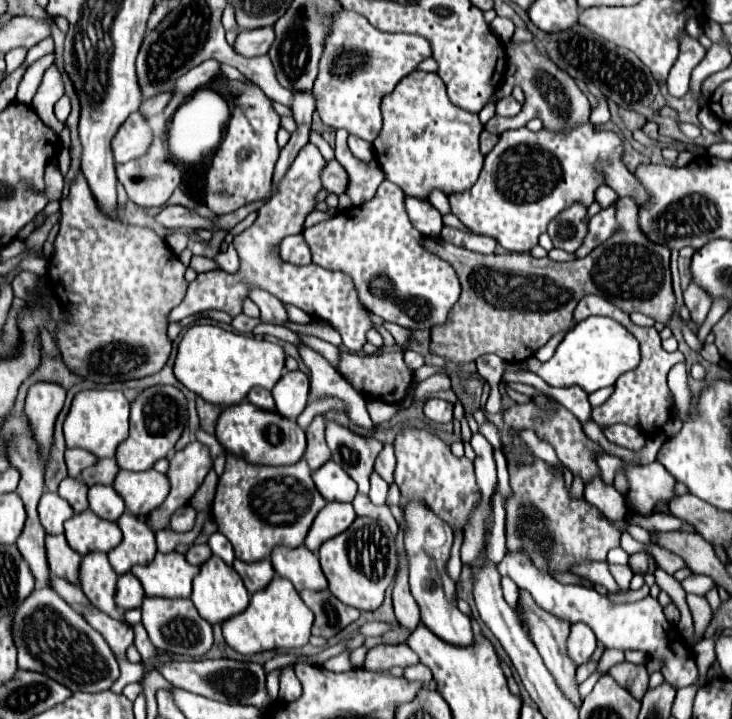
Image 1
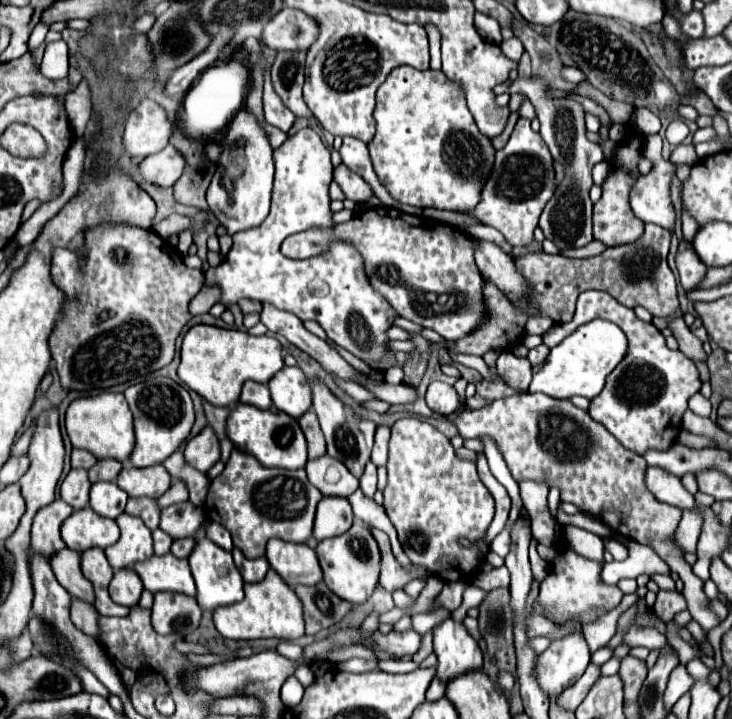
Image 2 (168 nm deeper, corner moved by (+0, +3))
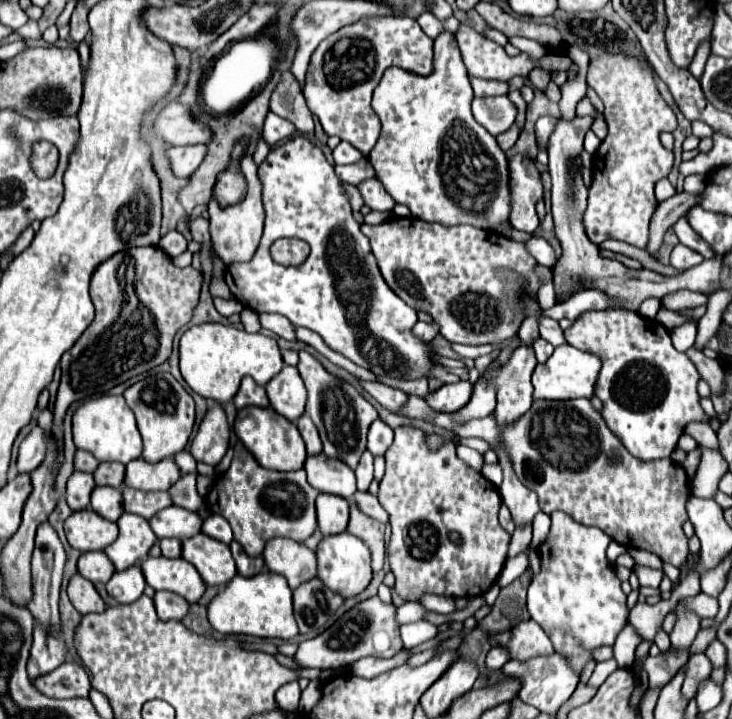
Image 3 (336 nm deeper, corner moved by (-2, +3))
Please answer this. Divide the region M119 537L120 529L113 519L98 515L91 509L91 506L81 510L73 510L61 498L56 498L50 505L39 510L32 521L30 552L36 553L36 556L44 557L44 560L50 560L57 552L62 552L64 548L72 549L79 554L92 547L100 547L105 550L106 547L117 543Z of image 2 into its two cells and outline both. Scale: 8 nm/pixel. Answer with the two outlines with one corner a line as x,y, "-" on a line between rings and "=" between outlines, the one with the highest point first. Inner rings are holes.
56,498
50,505
39,510
32,521
30,552
44,557
44,560
50,560
57,552
62,552
66,546
60,528
71,513
73,508
61,498
=
91,506
73,510
61,524
60,534
66,548
83,553
92,547
104,549
117,543
120,529
117,522
95,513

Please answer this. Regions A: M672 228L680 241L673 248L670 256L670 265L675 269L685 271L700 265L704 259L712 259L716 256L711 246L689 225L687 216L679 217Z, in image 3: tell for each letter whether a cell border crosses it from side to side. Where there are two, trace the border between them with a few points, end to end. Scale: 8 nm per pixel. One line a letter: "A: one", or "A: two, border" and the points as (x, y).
A: two, border (679, 242), (693, 248), (704, 258)

